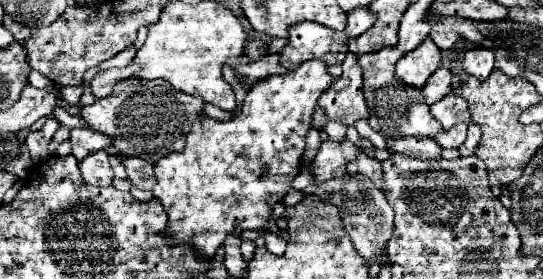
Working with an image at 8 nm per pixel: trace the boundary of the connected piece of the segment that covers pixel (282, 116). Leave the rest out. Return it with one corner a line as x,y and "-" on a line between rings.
313,59
289,71
289,75
273,75
253,85
245,95
241,115
235,119
217,121
201,113
187,135
185,149
181,153
169,153
155,163
157,185
153,187
153,195
167,211
167,233
171,243
193,243
205,259
211,259
223,247
229,235
241,237
241,233
247,229
267,229
273,205
287,195
293,179
301,171
305,135
311,129
313,109
321,93
329,89
331,83
333,77
329,75
327,65
319,59

